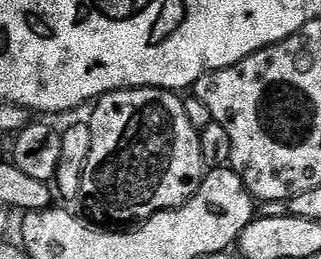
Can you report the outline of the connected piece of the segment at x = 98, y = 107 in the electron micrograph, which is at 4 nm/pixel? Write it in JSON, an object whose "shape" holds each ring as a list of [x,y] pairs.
{"shape":[[[132,87],[128,91],[113,91],[104,95],[93,104],[94,112],[88,116],[90,132],[92,133],[92,153],[88,153],[88,161],[84,165],[84,181],[82,182],[81,198],[86,199],[86,207],[90,210],[89,218],[99,224],[134,225],[139,221],[151,219],[156,213],[170,211],[173,207],[184,205],[200,189],[204,178],[204,164],[200,153],[198,130],[188,121],[188,113],[184,113],[184,99],[181,94],[164,91],[161,87]]]}

